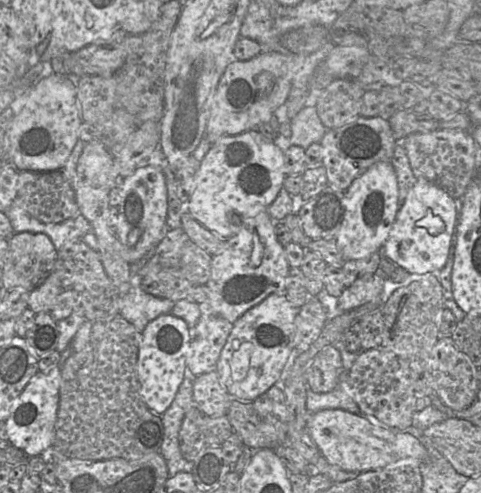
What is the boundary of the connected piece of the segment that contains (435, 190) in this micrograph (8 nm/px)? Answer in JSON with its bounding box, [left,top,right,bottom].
[381,178,458,274]

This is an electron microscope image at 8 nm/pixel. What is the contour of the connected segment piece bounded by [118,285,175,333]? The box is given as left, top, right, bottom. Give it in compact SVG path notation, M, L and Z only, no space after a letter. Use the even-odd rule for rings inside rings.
M132 285L118 298L118 314L142 333L149 322L162 314L171 313L175 302L152 296L139 285Z

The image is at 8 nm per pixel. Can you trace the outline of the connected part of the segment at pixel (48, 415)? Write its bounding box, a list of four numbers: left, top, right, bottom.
[4,366,61,457]

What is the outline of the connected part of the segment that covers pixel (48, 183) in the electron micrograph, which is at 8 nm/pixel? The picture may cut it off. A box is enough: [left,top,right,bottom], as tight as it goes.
[17,171,79,224]

